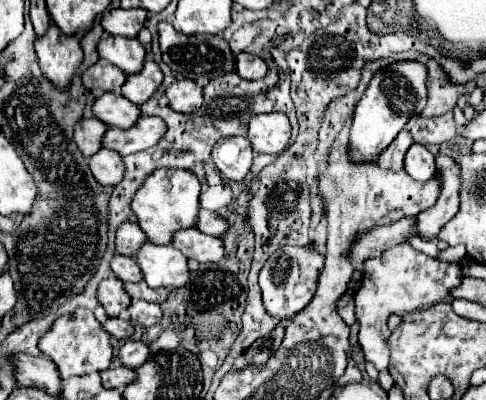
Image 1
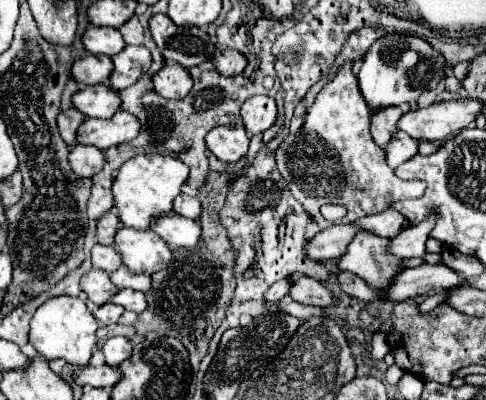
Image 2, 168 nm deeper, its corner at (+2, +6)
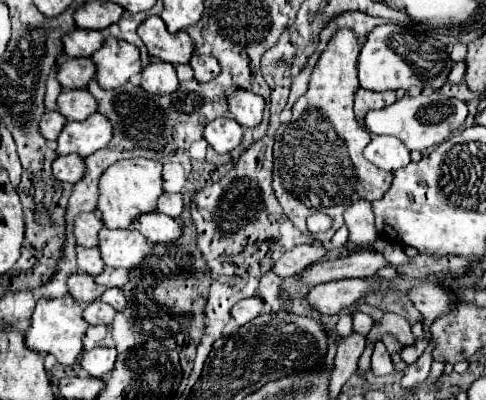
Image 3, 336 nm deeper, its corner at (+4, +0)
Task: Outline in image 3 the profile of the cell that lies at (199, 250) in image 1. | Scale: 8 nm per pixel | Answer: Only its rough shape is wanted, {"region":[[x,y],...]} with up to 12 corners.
{"region":[[158,211],[132,225],[152,245],[182,237],[182,225]]}

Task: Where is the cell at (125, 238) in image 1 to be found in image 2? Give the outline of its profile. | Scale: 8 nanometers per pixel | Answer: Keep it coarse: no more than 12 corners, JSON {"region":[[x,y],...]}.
{"region":[[116,209],[98,219],[98,243],[112,245],[120,219]]}

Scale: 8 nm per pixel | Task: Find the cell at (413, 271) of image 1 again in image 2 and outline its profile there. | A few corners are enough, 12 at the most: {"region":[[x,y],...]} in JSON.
{"region":[[362,229],[338,267],[374,289],[390,285],[400,259],[388,239]]}

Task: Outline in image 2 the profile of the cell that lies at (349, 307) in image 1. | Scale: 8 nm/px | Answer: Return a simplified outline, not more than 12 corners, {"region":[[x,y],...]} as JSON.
{"region":[[292,277],[296,303],[328,307],[332,293],[312,277]]}

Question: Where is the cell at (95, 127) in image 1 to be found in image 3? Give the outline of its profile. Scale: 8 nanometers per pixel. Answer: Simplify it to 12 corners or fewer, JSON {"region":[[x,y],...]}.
{"region":[[46,111],[40,131],[56,143],[66,119],[58,111]]}

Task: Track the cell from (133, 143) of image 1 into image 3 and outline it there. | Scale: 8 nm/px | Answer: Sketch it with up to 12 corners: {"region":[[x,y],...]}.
{"region":[[96,113],[68,121],[58,155],[82,157],[114,137],[110,121]]}

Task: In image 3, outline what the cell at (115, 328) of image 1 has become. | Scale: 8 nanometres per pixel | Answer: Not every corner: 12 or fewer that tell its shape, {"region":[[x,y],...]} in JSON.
{"region":[[102,301],[86,305],[82,317],[90,325],[110,325],[116,311]]}

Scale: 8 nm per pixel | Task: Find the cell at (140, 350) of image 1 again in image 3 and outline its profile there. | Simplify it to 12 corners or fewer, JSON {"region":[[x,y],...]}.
{"region":[[114,347],[84,351],[82,369],[102,377],[114,369]]}

